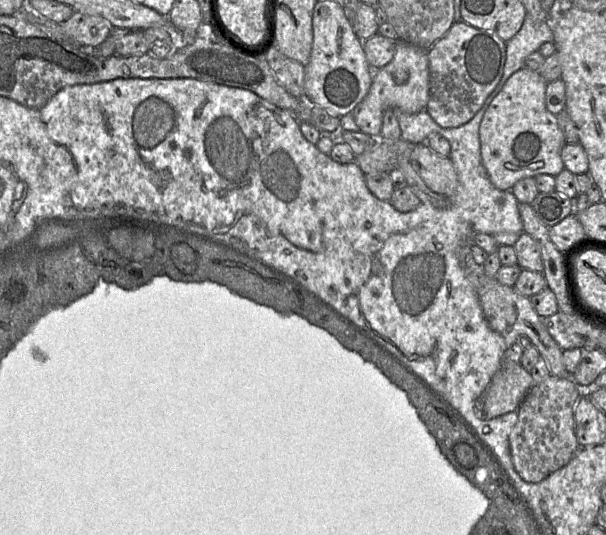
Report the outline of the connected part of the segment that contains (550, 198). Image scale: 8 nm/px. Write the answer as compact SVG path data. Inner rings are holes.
M539 192L530 204L537 217L548 228L551 228L572 213L572 201L567 196L554 192Z

